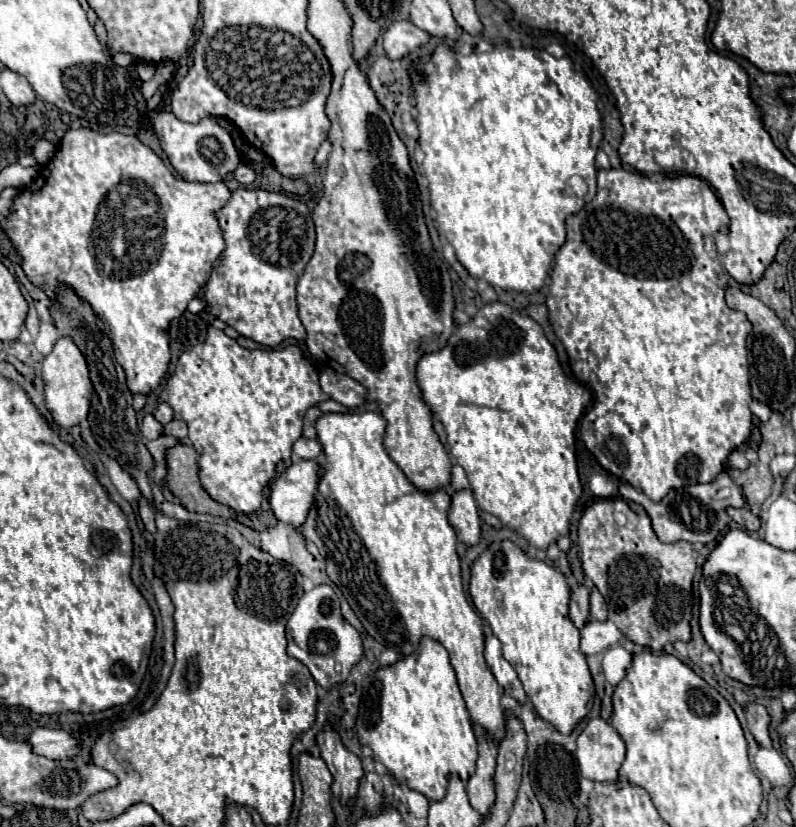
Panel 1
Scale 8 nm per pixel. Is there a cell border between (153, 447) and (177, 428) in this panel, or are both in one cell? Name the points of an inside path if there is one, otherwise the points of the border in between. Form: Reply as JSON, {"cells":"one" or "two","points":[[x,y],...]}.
{"cells":"two","points":[[163,434],[173,435],[174,437],[181,439],[184,443]]}

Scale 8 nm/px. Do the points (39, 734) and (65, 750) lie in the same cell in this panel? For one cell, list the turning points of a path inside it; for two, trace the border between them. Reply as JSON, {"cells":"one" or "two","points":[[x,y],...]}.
{"cells":"one","points":[[64,741]]}

